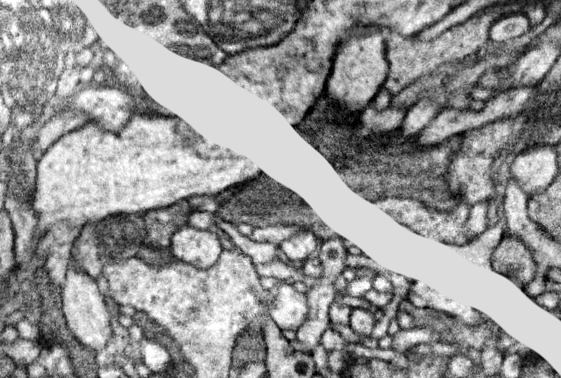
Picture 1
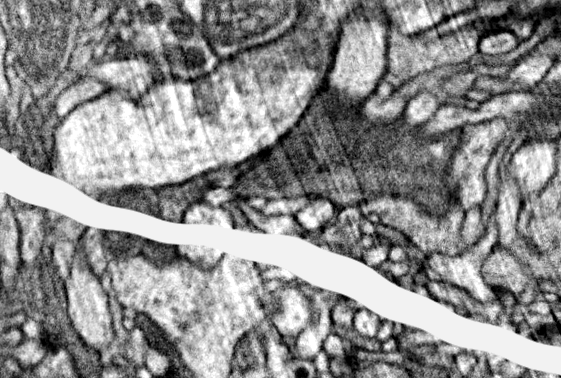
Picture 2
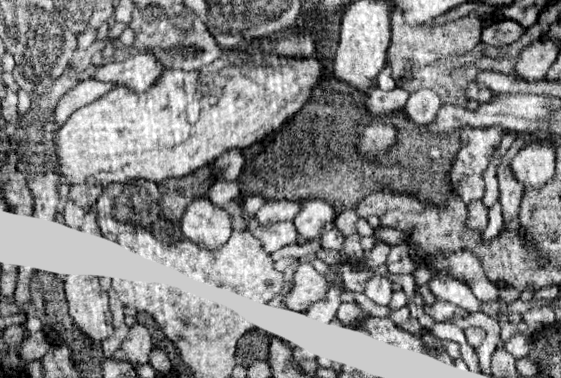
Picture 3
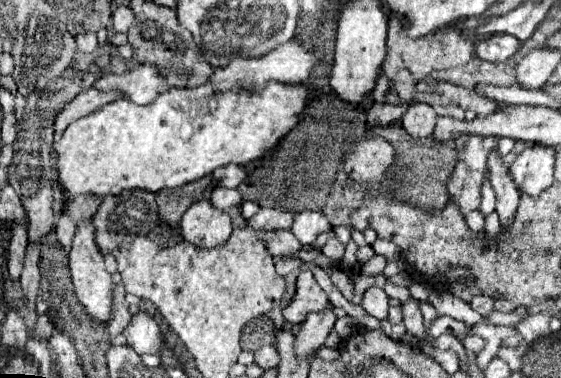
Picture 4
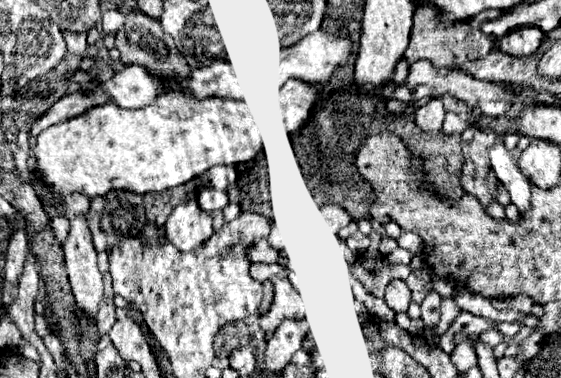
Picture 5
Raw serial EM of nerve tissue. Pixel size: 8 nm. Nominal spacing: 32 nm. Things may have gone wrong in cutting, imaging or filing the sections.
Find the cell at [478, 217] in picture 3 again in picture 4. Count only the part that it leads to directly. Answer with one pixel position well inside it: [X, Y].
[476, 220]

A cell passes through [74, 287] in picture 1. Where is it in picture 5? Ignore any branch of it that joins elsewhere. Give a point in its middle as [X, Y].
[87, 283]

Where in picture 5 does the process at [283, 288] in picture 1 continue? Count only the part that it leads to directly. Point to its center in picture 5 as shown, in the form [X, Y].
[289, 305]

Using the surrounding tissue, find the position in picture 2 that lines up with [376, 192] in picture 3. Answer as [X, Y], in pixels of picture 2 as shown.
[377, 191]

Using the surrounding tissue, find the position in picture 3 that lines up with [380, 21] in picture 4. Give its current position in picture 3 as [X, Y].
[385, 5]

